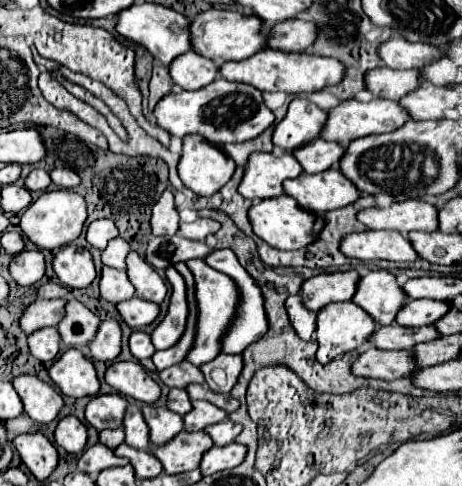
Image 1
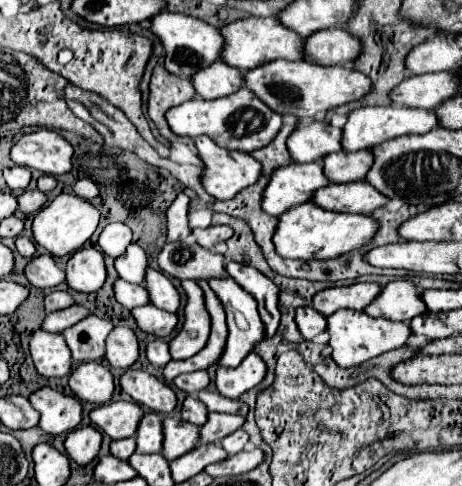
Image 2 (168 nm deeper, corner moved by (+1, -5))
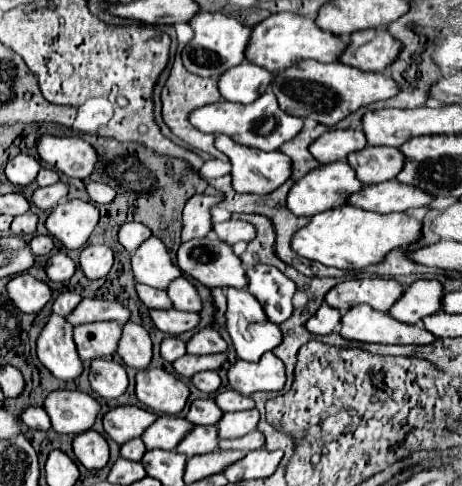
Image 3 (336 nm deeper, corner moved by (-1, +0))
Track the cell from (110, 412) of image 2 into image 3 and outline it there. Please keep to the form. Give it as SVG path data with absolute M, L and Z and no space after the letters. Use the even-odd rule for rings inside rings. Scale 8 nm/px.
M123 405L123 407L115 407L111 409L105 417L103 417L103 427L107 431L107 435L117 441L119 445L141 437L143 431L157 419L155 413L147 411L147 409L139 409L139 407L131 407L131 405Z

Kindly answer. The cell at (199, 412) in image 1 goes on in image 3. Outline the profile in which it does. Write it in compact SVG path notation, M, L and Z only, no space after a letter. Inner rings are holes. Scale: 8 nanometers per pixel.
M257 409L237 411L237 413L225 413L221 417L221 421L217 423L219 439L243 437L243 435L255 431L257 429L257 423L259 423L259 411Z

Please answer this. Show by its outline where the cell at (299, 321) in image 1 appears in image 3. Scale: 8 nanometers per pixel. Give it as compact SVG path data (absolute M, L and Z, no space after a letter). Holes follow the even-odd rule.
M323 303L319 307L319 311L307 321L307 329L313 335L327 335L327 333L335 331L339 321L341 321L341 313L337 309L333 309L333 307L329 307L327 303Z

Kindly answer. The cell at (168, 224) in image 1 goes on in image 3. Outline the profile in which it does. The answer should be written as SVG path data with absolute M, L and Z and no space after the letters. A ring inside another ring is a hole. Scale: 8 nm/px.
M193 195L185 209L183 209L183 233L181 239L183 241L191 241L191 239L203 239L211 229L211 207L215 207L217 203L221 203L221 197L209 197L209 195Z

